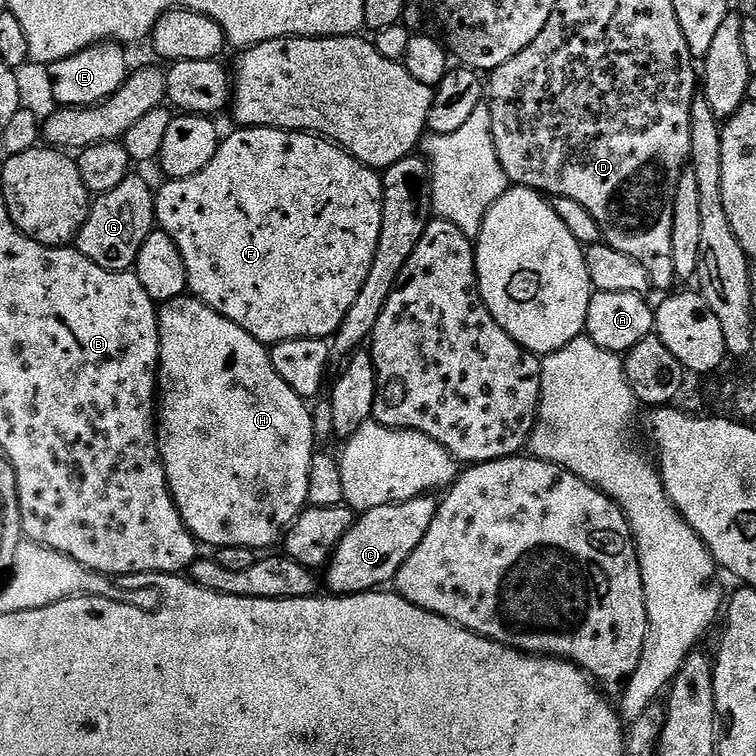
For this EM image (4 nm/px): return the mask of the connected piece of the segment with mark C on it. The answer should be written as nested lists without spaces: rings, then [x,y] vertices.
[[[425,494],[397,504],[374,506],[369,512],[359,513],[356,523],[342,538],[342,542],[338,542],[332,552],[332,559],[326,565],[327,591],[350,596],[391,585],[406,558],[410,558],[410,554],[418,550],[418,542],[426,538],[426,530],[430,530],[430,522],[434,522],[437,507],[437,497]]]

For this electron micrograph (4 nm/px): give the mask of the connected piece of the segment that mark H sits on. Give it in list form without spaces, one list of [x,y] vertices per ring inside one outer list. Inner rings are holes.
[[[185,294],[173,300],[163,301],[159,305],[160,318],[160,370],[158,373],[158,439],[160,456],[164,459],[164,469],[176,509],[180,511],[182,522],[196,537],[201,545],[209,544],[212,550],[226,546],[246,546],[263,550],[271,544],[279,545],[282,537],[300,517],[301,512],[309,507],[310,466],[316,444],[316,432],[312,429],[312,416],[308,413],[309,405],[278,374],[272,365],[269,349],[255,340],[250,333],[230,322],[222,314],[208,308],[191,294]]]

